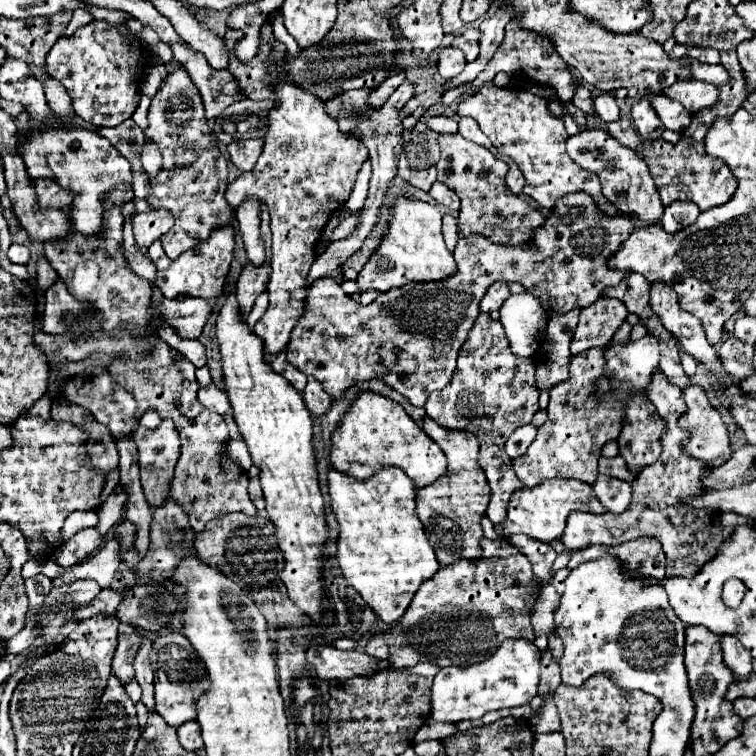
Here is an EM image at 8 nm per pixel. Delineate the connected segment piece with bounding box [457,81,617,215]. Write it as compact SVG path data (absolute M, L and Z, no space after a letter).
M491 81L485 83L477 93L461 99L457 113L473 117L479 123L481 131L491 139L493 147L499 153L509 155L519 165L527 179L523 193L535 199L541 207L551 209L559 197L575 191L587 191L589 195L593 195L601 211L609 215L617 213L617 207L601 193L597 175L589 173L587 169L581 169L567 155L565 141L569 135L565 131L563 119L551 113L547 99L541 99L525 89L501 89Z

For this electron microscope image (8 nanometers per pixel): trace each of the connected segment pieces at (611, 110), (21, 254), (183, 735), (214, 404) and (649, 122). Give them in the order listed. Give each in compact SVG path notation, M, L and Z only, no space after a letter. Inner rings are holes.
M601 93L595 97L595 109L599 113L599 117L605 121L605 123L613 123L617 121L621 115L619 115L619 107L615 103L615 99L611 97L611 93Z
M11 243L9 247L9 253L7 257L13 261L13 263L27 263L29 261L29 249L25 245L19 245L19 243Z
M185 721L179 729L179 741L187 751L195 751L199 747L203 747L203 739L201 739L201 727L197 725L197 721Z
M209 383L207 387L201 387L199 389L199 399L205 399L205 405L209 405L209 409L213 409L219 415L229 413L229 401L225 401L225 391L219 389L215 383Z
M641 99L639 103L633 105L631 117L633 117L633 127L637 129L637 133L643 139L659 139L661 137L665 127L661 125L659 117L653 113L653 107L649 105L647 99Z

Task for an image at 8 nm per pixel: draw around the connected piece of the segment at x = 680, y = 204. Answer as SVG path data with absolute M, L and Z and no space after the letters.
M673 201L671 205L665 207L665 213L661 217L661 225L665 231L675 233L683 227L689 227L697 219L699 213L701 211L691 201Z

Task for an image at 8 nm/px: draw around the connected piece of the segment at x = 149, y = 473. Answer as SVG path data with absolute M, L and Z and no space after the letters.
M163 419L157 429L147 429L147 427L139 425L133 431L133 441L139 451L139 469L141 469L139 475L141 475L141 485L143 485L145 497L147 497L149 505L159 505L165 497L165 489L169 487L169 483L173 479L175 463L179 459L179 437L177 437L175 425L169 419Z

